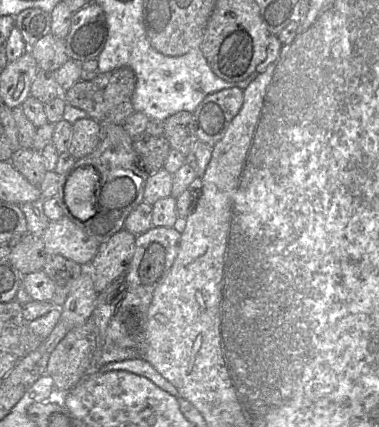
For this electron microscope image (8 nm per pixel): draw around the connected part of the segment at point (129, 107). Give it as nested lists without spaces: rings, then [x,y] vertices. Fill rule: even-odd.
[[[120,67],[106,73],[99,73],[89,81],[79,80],[62,96],[68,104],[85,111],[90,118],[100,124],[123,125],[126,119],[135,112],[132,96],[136,83],[137,77],[134,70],[130,67]]]

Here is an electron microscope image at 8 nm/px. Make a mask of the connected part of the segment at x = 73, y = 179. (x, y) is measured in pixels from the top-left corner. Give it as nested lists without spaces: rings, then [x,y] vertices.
[[[83,166],[61,176],[66,176],[63,194],[67,209],[80,218],[94,215],[94,193],[99,180],[96,169]]]

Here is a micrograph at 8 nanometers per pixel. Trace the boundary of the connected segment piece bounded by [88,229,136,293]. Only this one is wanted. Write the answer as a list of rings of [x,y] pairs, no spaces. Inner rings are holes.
[[[121,229],[99,244],[98,251],[88,269],[94,278],[94,288],[102,292],[128,267],[135,250],[136,236]]]

